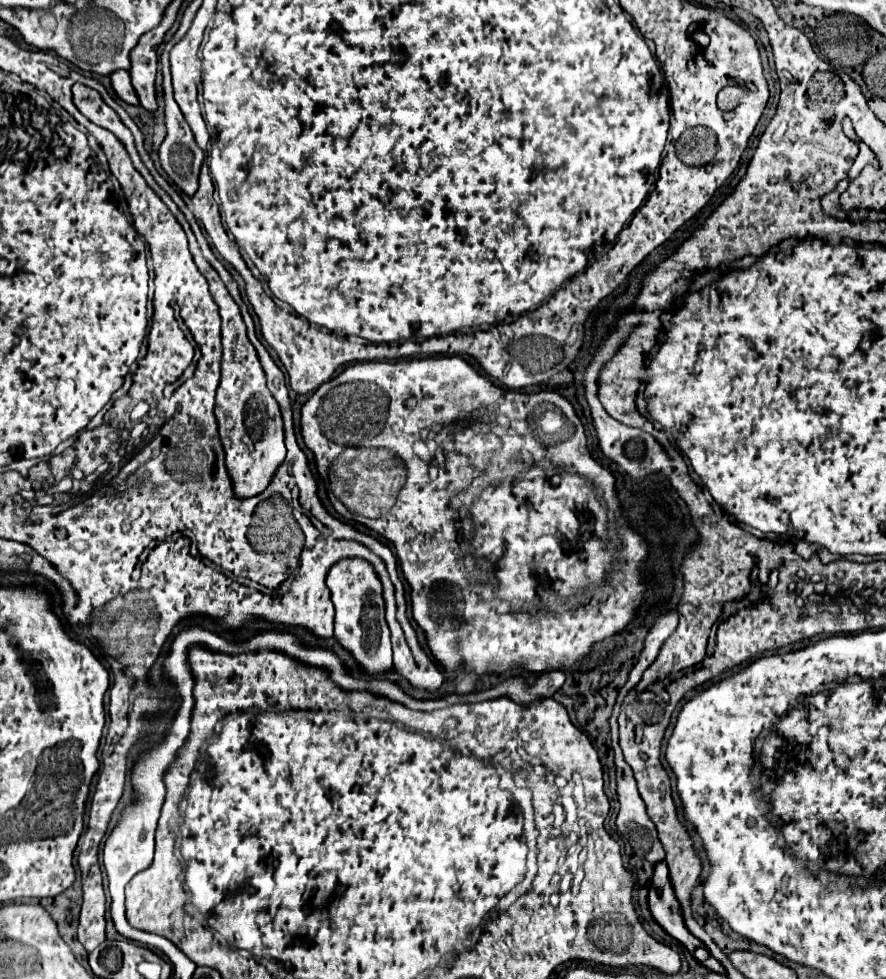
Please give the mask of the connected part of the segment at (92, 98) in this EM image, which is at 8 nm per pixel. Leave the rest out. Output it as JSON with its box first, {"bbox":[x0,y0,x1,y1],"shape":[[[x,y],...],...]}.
{"bbox":[72,84,156,186],"shape":[[[74,84],[72,86],[72,96],[74,96],[74,106],[90,120],[94,122],[96,126],[102,126],[106,130],[110,130],[122,144],[124,148],[128,150],[130,154],[130,160],[134,164],[134,168],[142,174],[142,178],[146,180],[148,186],[156,184],[154,178],[150,176],[150,172],[146,170],[146,166],[142,164],[136,148],[134,148],[134,138],[130,134],[130,130],[120,122],[118,114],[100,98],[100,94],[88,86],[82,86],[82,84]]]}

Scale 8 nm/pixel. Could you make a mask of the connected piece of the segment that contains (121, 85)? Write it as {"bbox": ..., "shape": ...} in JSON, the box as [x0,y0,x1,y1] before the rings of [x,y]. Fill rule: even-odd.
{"bbox":[110,70,140,106],"shape":[[[126,70],[114,72],[114,74],[110,76],[110,80],[112,80],[112,88],[114,88],[114,92],[116,92],[116,96],[118,96],[120,100],[124,100],[126,104],[132,104],[132,106],[138,106],[138,104],[140,104],[140,102],[138,102],[138,96],[136,96],[132,84],[130,84],[130,74],[128,74]]]}

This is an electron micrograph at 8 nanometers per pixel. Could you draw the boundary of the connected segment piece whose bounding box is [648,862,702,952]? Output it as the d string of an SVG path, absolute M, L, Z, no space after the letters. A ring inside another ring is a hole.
M666 862L656 864L654 870L654 878L652 878L652 886L650 886L650 910L656 918L656 922L676 940L680 940L690 952L694 952L698 946L702 946L700 940L696 940L690 930L684 924L684 916L682 916L682 908L678 898L674 896L674 888L672 882L668 878L668 866Z

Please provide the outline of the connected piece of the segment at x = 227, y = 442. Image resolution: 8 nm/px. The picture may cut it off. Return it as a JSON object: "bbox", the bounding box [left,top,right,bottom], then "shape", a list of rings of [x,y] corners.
{"bbox":[156,186,286,498],"shape":[[[158,186],[156,194],[170,208],[174,218],[184,228],[188,242],[190,242],[190,252],[194,256],[194,262],[196,262],[198,270],[204,274],[204,278],[208,280],[212,298],[220,308],[220,316],[222,316],[222,376],[220,376],[220,386],[216,392],[214,414],[216,414],[216,422],[218,422],[220,440],[222,440],[222,446],[226,452],[226,470],[232,480],[234,496],[236,498],[252,498],[268,488],[268,484],[272,482],[272,476],[276,474],[276,468],[280,468],[280,464],[284,462],[284,456],[286,456],[280,408],[278,408],[278,402],[274,400],[274,396],[270,394],[270,390],[266,388],[266,376],[260,366],[258,354],[246,336],[246,326],[242,322],[238,304],[228,294],[218,272],[210,266],[210,262],[204,260],[200,246],[198,246],[184,214],[178,210],[178,206],[172,202],[172,198],[160,186]]]}

